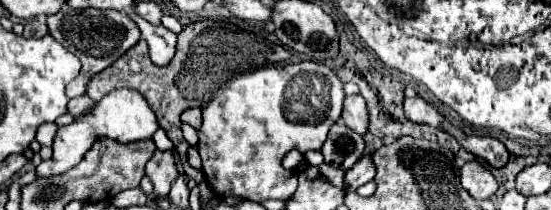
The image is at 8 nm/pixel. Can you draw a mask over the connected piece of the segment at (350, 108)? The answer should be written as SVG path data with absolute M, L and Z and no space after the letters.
M348 95L346 97L342 119L358 135L364 135L368 131L368 107L366 107L366 101L362 95Z

